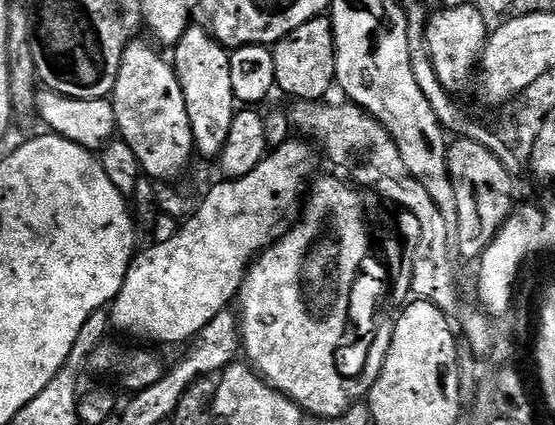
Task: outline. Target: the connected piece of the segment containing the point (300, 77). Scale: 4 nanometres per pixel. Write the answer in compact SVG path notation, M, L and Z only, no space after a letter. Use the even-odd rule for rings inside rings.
M329 16L314 17L308 23L297 25L285 37L280 38L272 50L275 59L275 86L279 90L282 88L288 96L294 97L293 99L298 101L320 101L329 94L326 92L330 88L332 90L335 88L336 47L334 46L333 27Z

